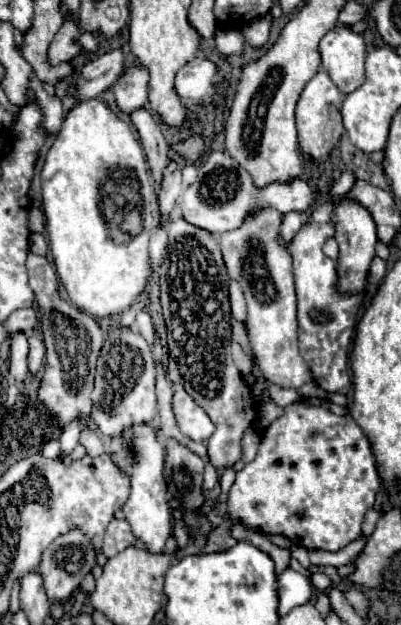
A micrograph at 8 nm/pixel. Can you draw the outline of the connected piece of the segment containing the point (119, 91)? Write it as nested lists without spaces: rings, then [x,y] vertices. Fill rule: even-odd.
[[[134,59],[132,67],[126,67],[124,75],[112,87],[118,107],[124,113],[140,109],[148,101],[148,69]]]

